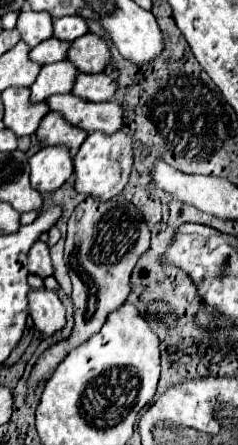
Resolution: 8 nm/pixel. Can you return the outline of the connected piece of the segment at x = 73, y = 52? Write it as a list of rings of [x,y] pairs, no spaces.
[[[87,33],[75,39],[67,55],[67,61],[71,61],[79,73],[101,73],[107,67],[109,59],[109,47],[95,33]]]

